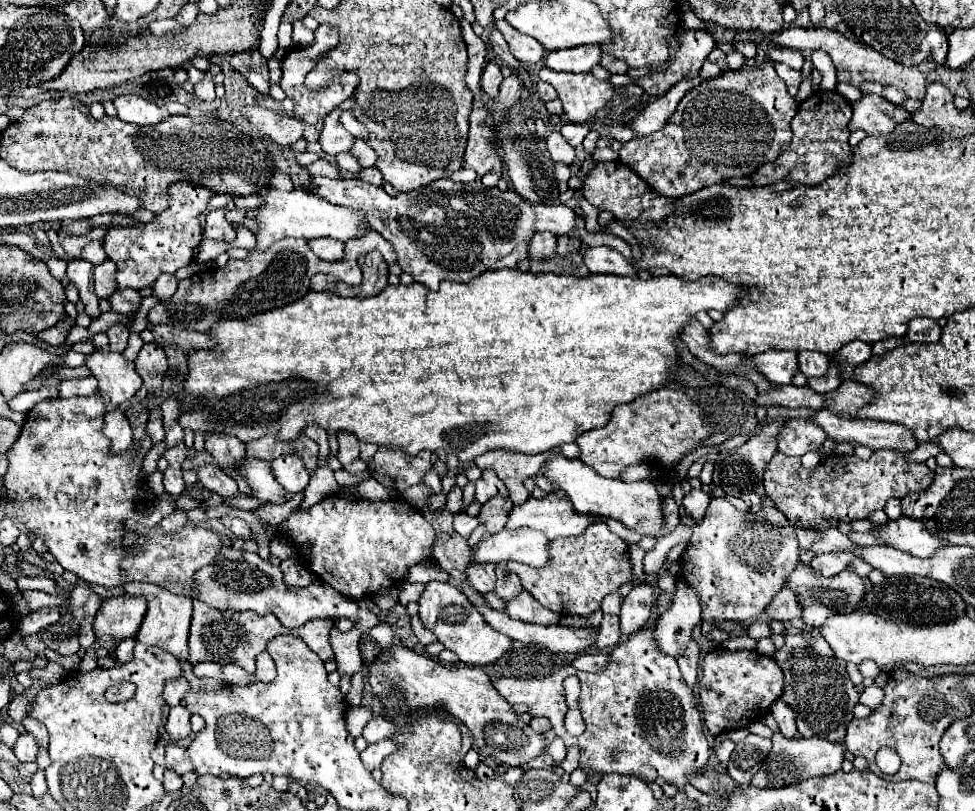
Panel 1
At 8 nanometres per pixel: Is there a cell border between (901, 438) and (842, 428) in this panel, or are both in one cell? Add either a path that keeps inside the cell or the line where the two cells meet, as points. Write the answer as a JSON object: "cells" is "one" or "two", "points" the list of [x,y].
{"cells":"one","points":[[872,431]]}

